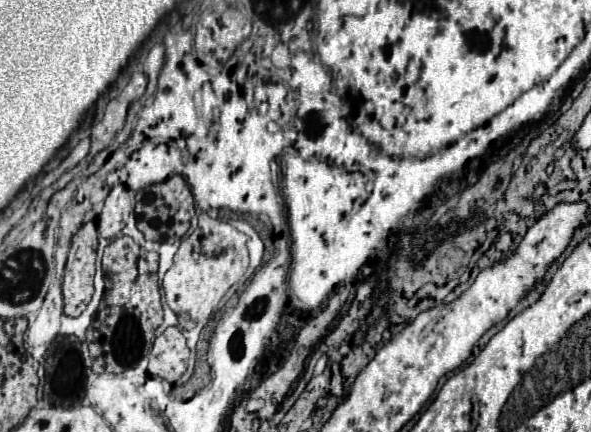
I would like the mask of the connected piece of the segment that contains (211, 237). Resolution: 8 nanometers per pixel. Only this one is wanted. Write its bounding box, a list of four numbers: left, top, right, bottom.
[163,214,249,330]

